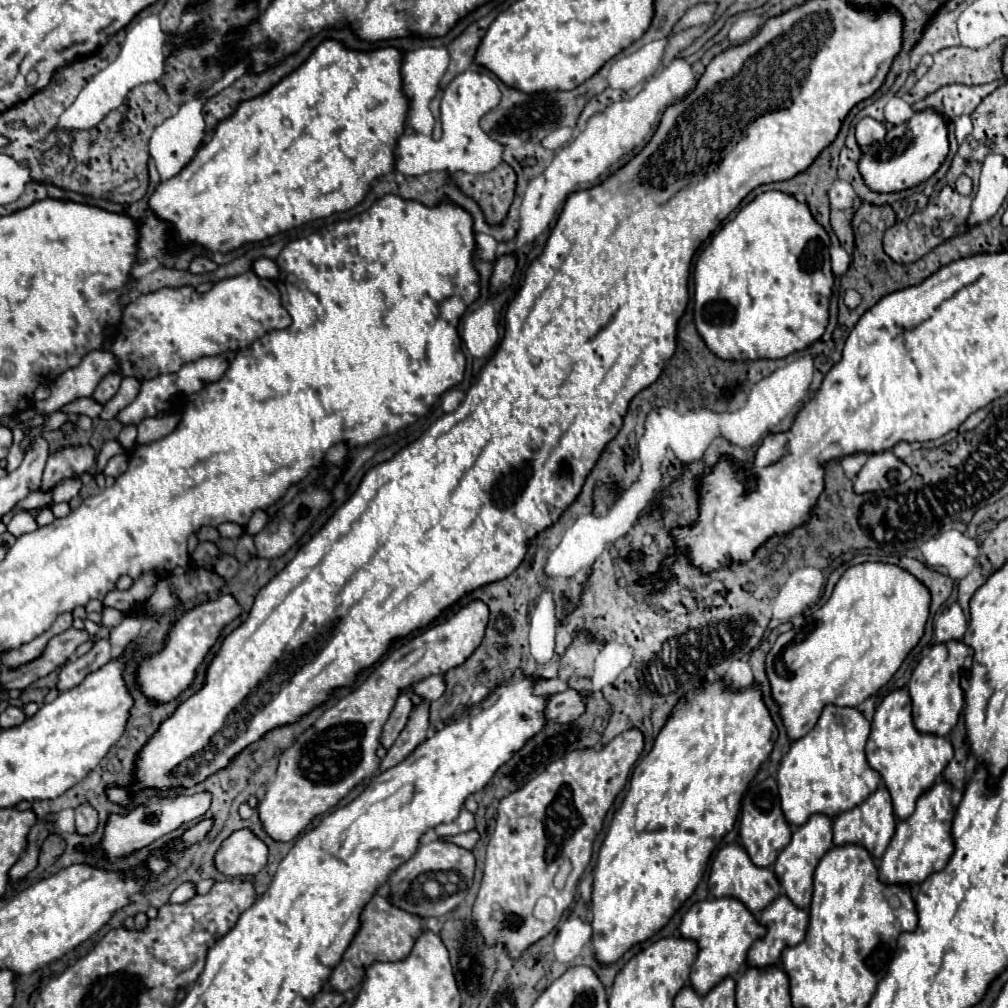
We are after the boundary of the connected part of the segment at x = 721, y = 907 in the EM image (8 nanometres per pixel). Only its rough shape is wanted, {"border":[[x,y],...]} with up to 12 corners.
{"border":[[736,898],[692,904],[682,938],[698,944],[690,972],[704,996],[738,974],[764,936]]}

